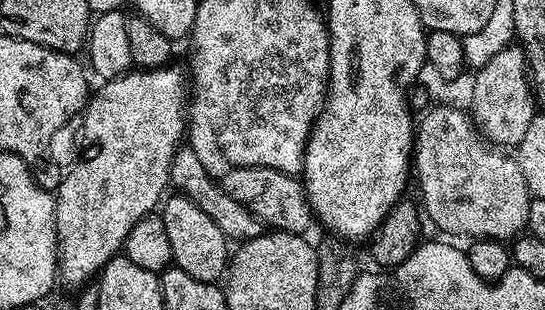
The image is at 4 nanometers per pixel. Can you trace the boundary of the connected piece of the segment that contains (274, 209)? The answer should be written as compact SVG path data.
M246 166L245 168L233 168L228 174L222 175L221 185L233 200L243 205L248 212L259 219L264 227L270 228L272 231L285 230L288 234L306 235L311 222L313 226L313 215L311 206L307 203L304 183L294 174L286 174L280 170L265 168L264 166Z

